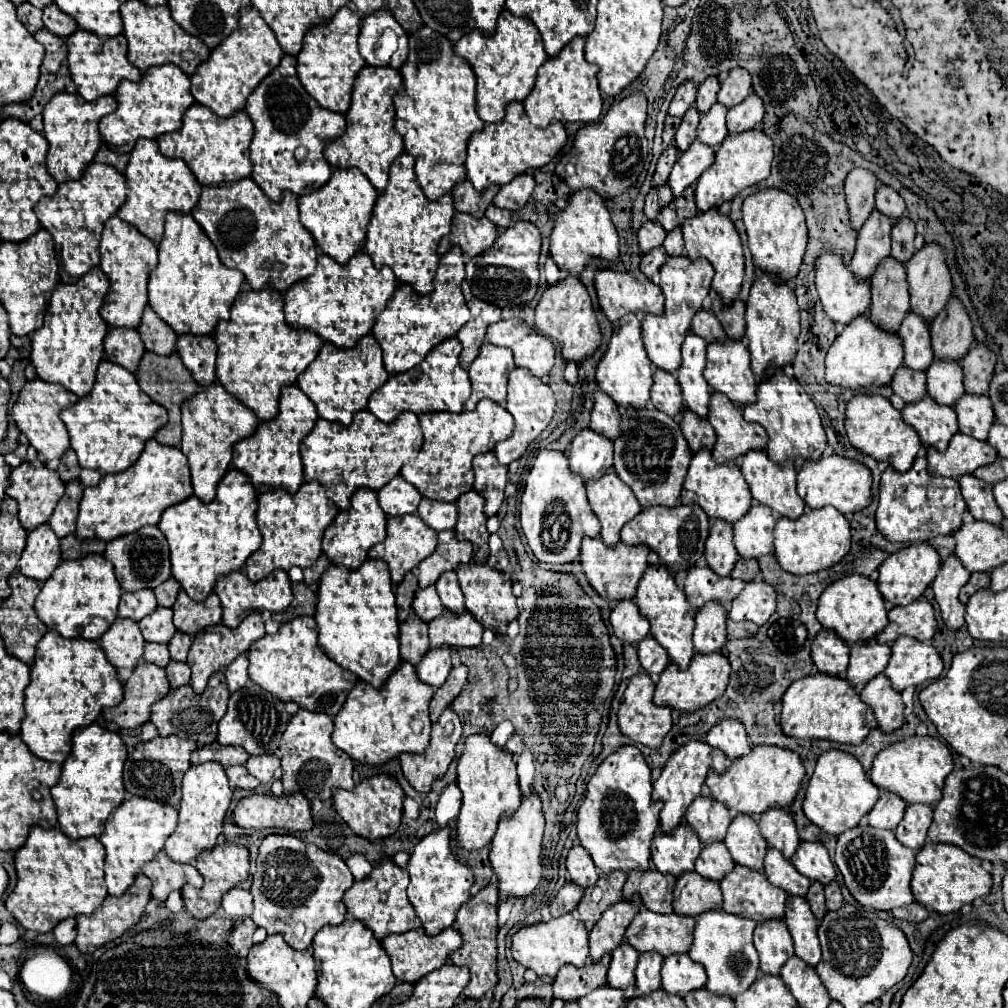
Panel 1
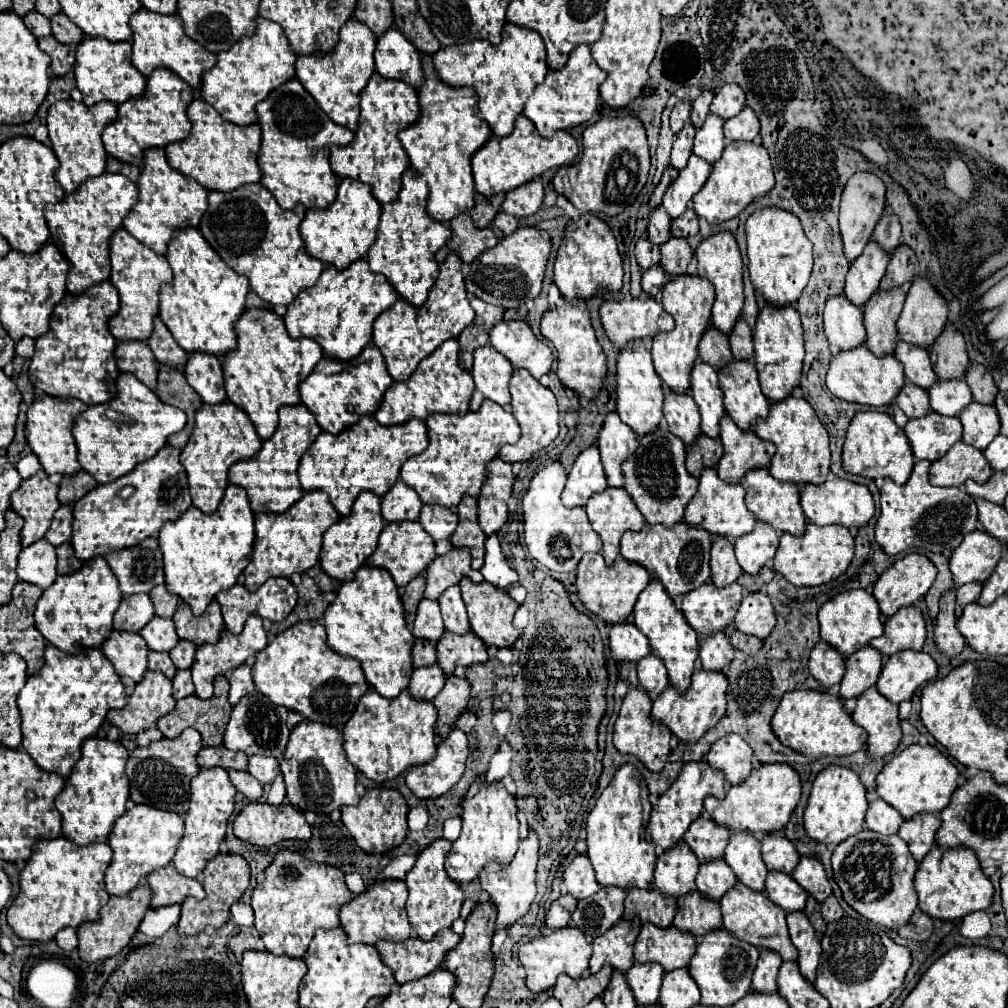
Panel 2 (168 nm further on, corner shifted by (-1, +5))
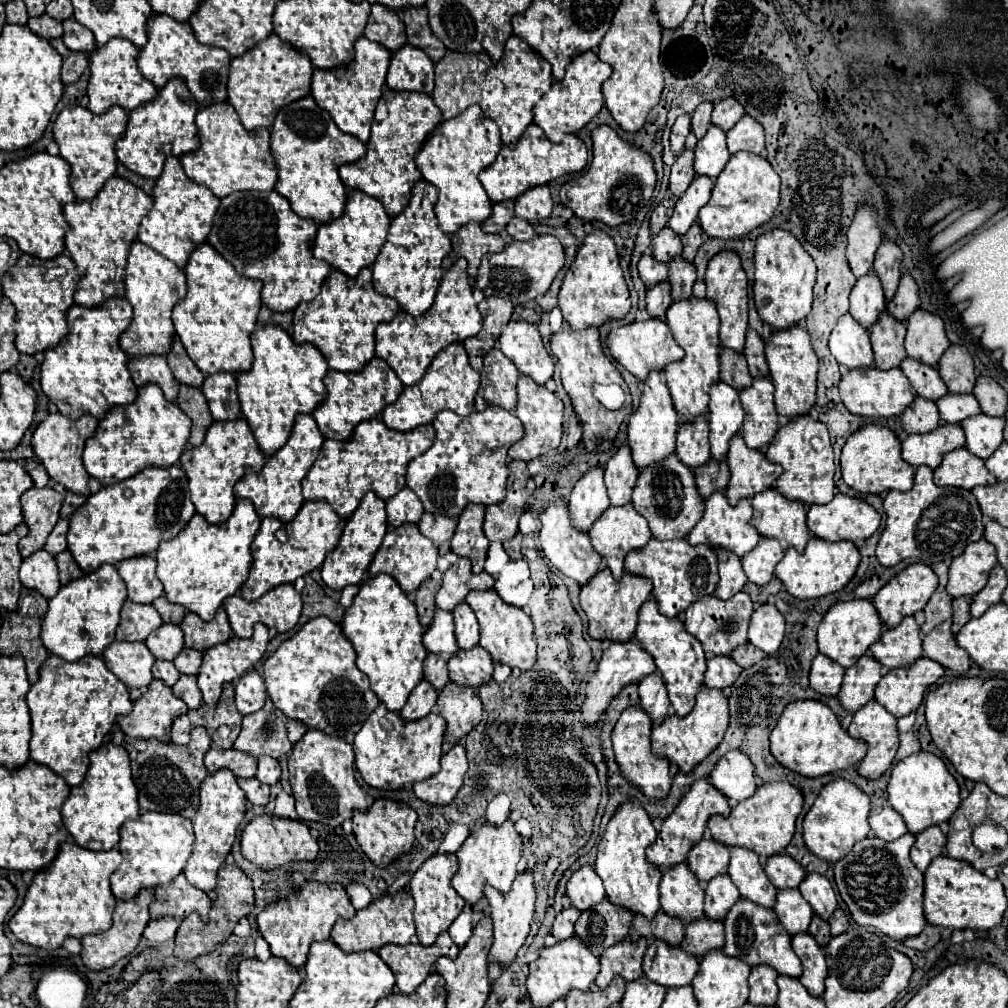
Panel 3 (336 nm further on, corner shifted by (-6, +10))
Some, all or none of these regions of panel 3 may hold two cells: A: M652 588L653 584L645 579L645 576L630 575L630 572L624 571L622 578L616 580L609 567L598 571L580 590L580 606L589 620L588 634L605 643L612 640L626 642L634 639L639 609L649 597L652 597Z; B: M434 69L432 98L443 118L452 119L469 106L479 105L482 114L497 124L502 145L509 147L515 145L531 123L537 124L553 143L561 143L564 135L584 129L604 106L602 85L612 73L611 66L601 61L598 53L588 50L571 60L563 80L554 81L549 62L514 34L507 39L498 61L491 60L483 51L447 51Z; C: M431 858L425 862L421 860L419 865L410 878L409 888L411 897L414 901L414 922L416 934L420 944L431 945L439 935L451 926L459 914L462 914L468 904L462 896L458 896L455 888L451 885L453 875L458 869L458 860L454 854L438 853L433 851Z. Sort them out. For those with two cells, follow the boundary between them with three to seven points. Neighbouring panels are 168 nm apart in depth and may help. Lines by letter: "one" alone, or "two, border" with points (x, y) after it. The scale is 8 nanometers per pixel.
A: one
B: two, border (553, 80), (532, 108), (533, 122)
C: one

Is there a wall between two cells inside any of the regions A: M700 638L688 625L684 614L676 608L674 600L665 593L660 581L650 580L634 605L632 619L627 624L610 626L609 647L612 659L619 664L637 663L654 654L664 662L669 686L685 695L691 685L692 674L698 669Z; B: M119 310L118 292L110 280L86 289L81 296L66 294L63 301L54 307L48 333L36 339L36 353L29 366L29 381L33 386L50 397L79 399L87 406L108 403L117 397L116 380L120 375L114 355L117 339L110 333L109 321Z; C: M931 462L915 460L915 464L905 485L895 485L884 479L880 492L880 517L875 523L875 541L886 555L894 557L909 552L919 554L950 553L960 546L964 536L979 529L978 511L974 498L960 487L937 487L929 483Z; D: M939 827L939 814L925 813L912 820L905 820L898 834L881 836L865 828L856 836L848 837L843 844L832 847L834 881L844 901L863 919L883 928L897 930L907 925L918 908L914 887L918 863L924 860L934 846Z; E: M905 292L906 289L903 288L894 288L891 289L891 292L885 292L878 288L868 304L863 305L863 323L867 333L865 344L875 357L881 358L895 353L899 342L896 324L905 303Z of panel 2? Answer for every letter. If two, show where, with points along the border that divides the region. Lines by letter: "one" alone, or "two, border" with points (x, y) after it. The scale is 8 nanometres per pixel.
A: two, border (630, 622), (647, 638), (651, 653)
B: one
C: one
D: two, border (897, 835), (907, 845), (907, 849), (917, 863)
E: one

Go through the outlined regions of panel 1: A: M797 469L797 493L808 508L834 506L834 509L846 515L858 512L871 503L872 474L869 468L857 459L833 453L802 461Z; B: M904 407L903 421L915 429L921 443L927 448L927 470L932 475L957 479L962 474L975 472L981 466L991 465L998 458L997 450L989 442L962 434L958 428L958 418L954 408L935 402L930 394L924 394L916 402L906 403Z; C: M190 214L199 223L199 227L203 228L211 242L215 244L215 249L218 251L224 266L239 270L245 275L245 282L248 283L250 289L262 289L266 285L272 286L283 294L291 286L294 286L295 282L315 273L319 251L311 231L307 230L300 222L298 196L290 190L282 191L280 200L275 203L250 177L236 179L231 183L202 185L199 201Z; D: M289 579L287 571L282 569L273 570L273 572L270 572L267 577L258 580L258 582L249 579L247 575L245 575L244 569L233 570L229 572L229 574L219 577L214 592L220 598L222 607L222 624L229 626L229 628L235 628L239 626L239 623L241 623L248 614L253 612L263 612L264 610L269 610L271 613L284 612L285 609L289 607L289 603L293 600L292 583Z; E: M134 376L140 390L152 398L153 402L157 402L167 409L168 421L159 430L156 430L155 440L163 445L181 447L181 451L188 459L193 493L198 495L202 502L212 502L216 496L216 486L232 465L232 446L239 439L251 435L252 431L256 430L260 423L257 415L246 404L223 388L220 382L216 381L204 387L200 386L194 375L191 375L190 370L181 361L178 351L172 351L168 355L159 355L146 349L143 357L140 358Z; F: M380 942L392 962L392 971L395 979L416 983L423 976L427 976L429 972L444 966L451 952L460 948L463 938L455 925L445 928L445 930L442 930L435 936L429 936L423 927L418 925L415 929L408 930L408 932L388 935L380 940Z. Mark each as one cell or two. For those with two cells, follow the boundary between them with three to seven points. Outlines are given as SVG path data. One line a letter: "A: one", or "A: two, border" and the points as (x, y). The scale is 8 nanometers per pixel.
A: one
B: two, border (958, 430), (947, 442), (944, 449), (940, 450), (932, 446), (926, 447)
C: one
D: one
E: two, border (201, 386), (179, 405), (181, 415), (180, 446)
F: one

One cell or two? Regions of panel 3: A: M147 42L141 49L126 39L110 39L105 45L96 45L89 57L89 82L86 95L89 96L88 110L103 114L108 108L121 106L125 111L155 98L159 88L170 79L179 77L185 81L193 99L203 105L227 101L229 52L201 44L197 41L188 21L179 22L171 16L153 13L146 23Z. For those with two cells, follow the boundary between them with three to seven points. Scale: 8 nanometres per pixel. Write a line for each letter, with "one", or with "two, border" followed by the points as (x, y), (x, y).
A: two, border (140, 49), (136, 58), (138, 69), (146, 79), (158, 88)

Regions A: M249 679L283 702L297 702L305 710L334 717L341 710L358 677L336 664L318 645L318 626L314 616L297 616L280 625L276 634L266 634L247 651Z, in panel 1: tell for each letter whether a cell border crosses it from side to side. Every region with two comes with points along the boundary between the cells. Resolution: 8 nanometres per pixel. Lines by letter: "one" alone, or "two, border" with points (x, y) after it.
A: one

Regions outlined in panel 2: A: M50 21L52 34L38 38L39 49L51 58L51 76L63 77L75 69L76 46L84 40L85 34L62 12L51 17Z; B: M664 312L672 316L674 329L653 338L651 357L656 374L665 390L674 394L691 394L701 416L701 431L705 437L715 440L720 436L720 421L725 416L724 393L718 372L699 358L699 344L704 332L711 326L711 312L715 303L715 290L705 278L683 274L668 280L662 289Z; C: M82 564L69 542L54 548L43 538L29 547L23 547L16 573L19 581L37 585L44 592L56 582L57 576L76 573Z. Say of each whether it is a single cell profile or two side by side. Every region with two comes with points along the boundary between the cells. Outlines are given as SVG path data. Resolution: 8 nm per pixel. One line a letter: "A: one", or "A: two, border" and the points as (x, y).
A: two, border (52, 33), (62, 44), (75, 47)
B: two, border (700, 362), (691, 371), (690, 392)
C: two, border (55, 547), (56, 561), (57, 575)

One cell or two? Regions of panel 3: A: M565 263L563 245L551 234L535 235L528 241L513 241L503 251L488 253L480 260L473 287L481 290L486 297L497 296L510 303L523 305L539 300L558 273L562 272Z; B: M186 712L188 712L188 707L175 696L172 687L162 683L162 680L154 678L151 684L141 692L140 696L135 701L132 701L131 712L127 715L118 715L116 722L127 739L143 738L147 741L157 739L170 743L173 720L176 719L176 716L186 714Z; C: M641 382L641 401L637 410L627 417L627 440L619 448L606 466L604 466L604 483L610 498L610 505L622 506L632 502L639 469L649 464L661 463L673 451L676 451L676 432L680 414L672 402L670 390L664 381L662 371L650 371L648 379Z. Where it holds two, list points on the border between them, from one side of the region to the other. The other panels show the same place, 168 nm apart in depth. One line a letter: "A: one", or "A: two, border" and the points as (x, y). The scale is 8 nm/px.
A: one
B: one
C: two, border (627, 442), (633, 462), (638, 469)

